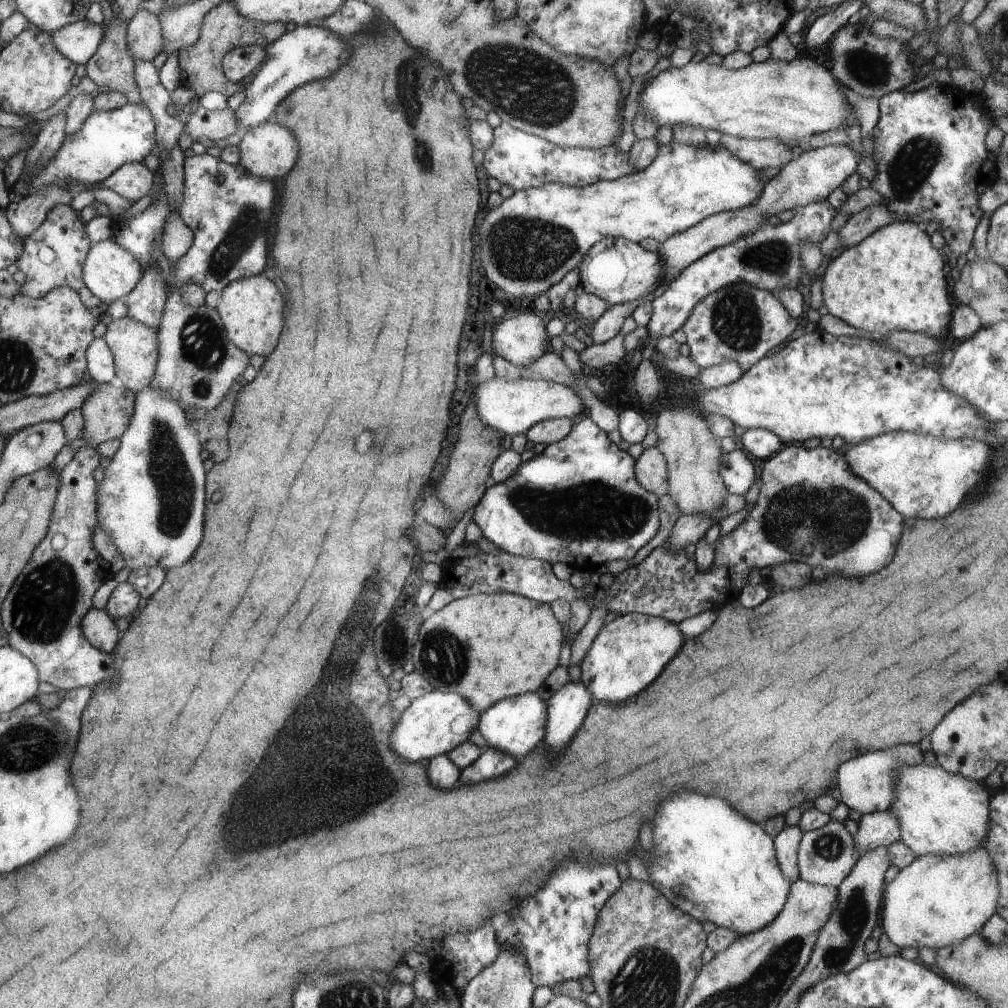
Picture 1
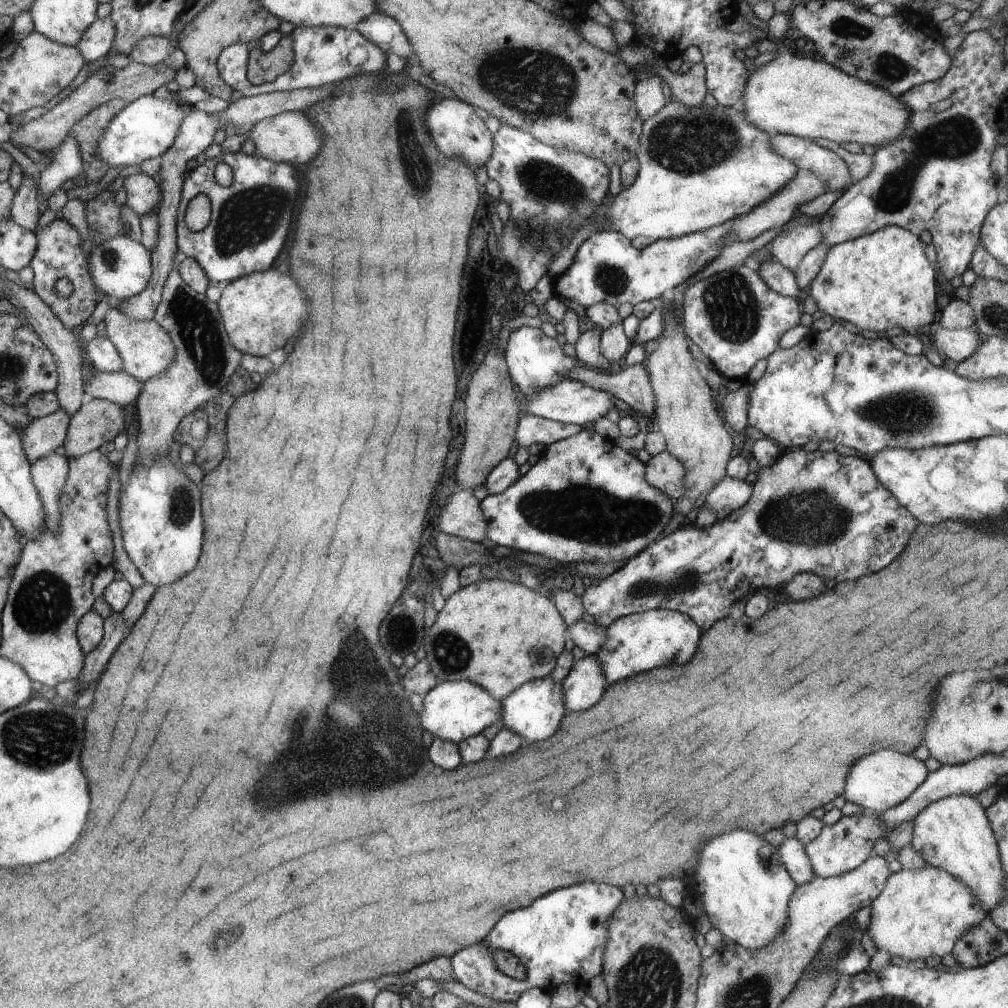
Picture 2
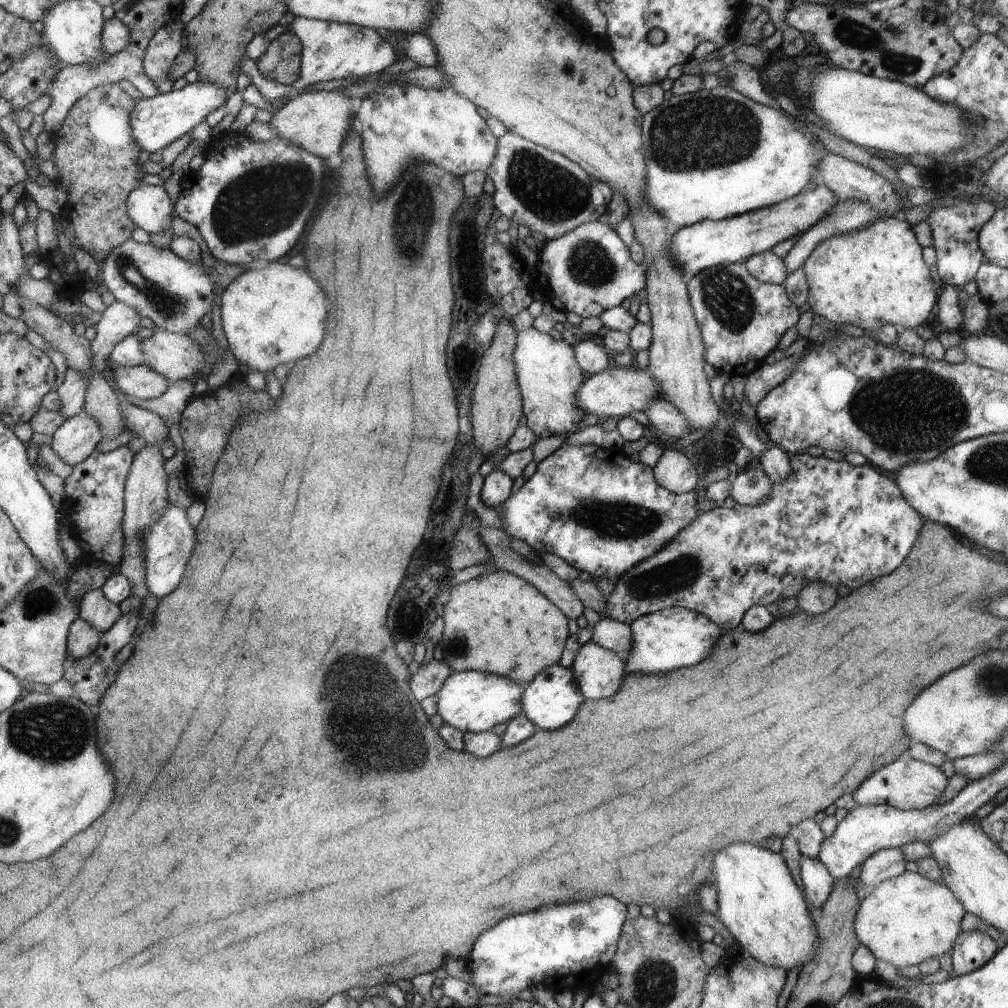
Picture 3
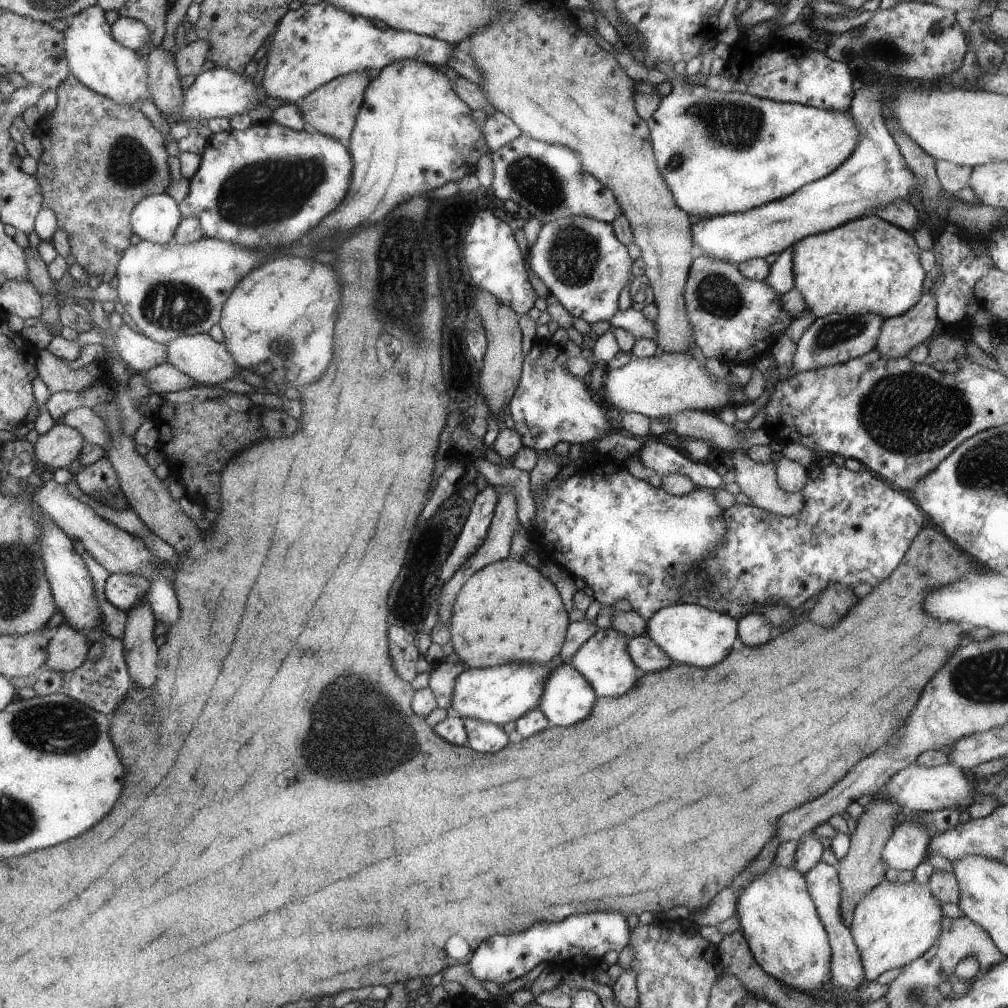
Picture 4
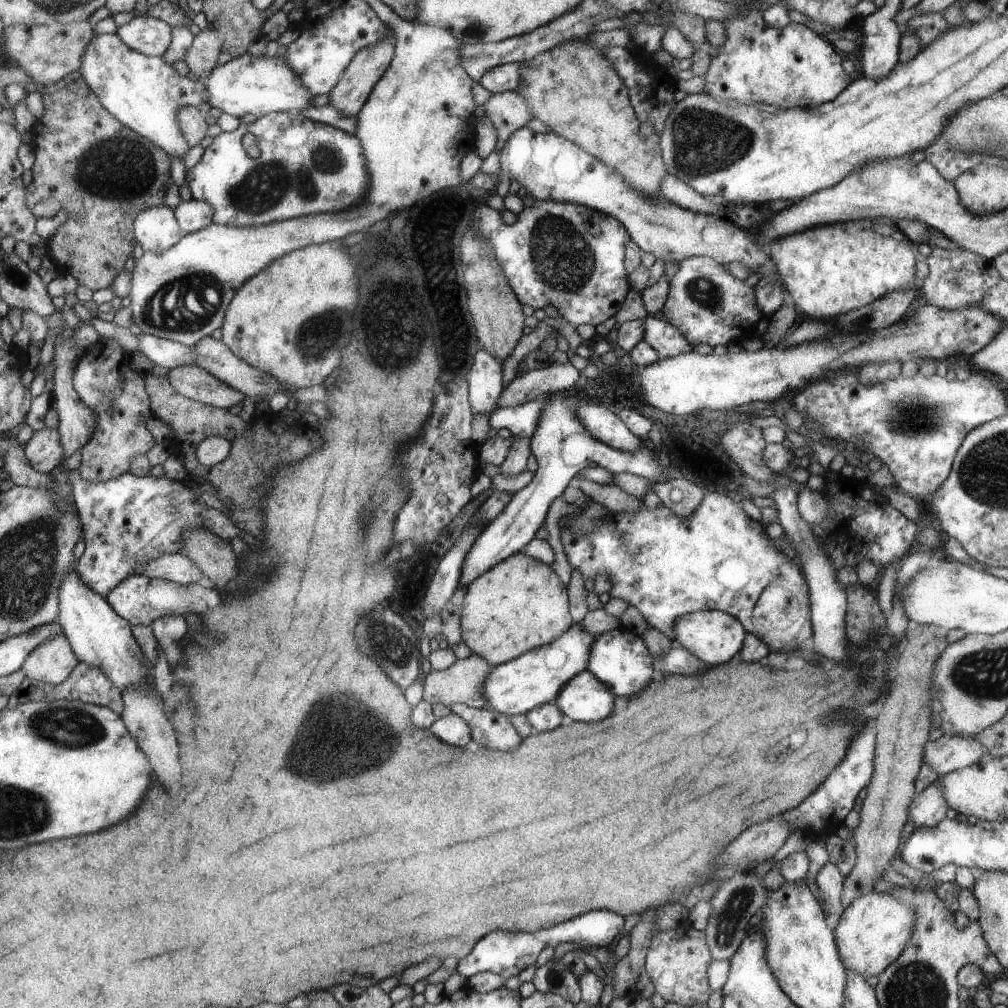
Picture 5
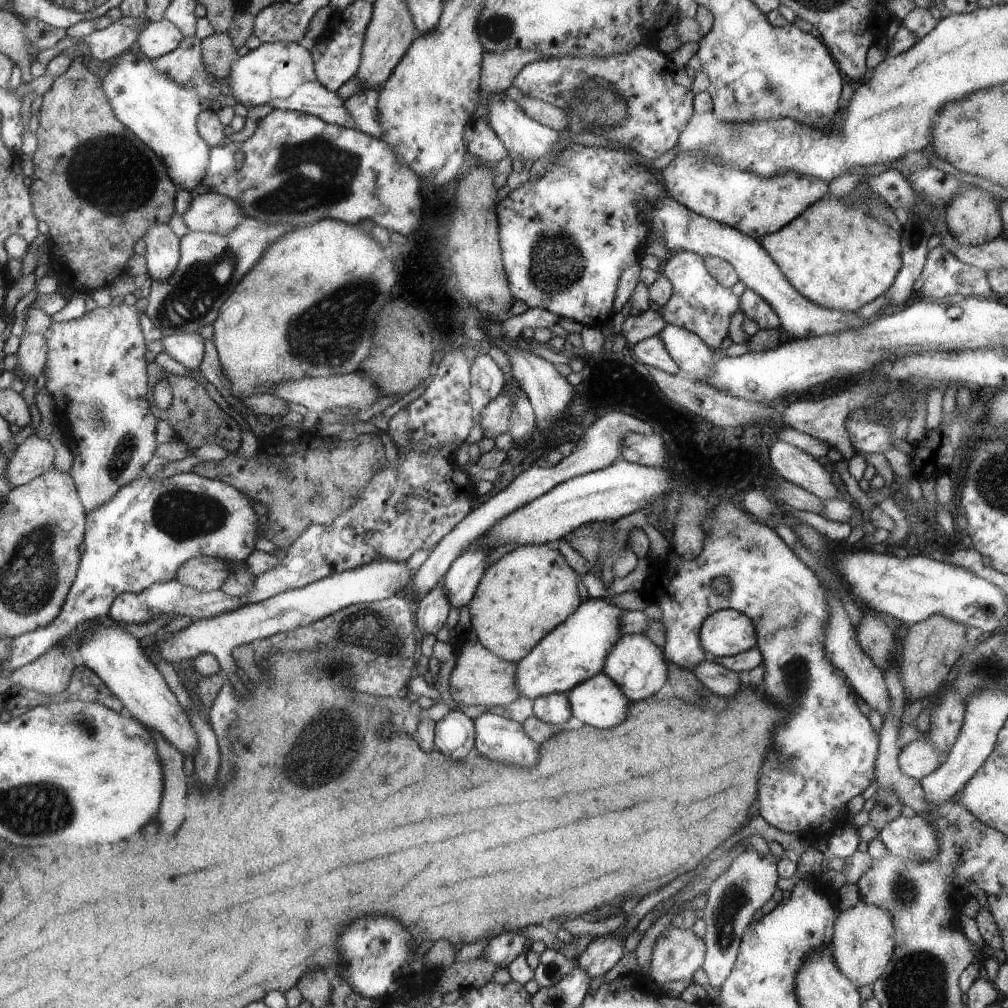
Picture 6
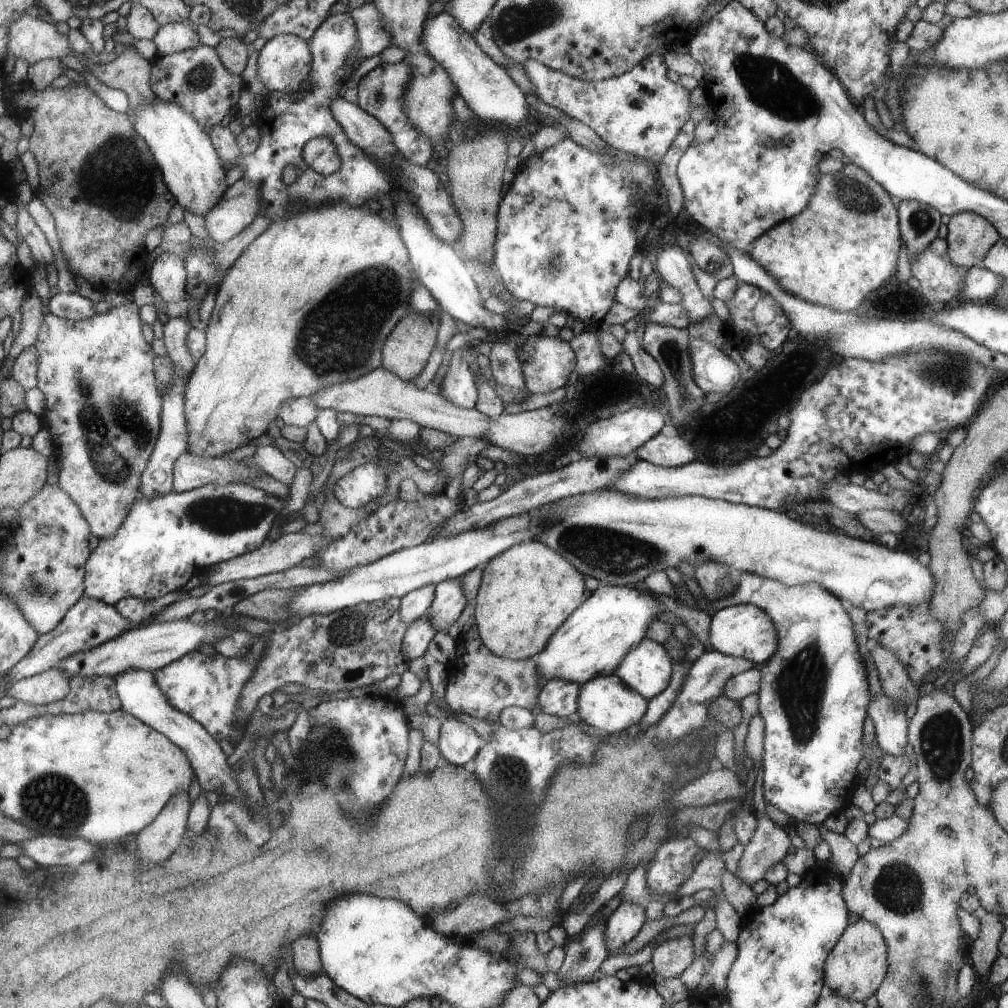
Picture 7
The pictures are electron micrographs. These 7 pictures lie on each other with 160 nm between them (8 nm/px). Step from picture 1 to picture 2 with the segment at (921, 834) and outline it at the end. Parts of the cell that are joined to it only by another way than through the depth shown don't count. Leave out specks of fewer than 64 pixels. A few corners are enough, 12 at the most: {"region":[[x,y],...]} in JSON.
{"region":[[950,795],[914,818],[911,845],[989,914],[1006,871],[985,808]]}

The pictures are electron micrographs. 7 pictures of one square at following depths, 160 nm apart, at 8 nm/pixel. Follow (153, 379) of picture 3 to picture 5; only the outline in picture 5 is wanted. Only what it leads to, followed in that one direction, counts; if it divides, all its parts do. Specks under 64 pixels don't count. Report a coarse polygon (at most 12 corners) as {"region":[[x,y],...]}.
{"region":[[198,365],[166,376],[182,396],[223,409],[246,395]]}

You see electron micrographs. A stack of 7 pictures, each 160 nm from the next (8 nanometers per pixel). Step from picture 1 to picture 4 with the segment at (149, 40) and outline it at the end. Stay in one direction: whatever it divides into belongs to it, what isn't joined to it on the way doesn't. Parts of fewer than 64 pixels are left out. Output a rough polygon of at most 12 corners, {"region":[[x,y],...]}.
{"region":[[172,51],[148,54],[150,94],[163,114],[178,115],[183,89]]}

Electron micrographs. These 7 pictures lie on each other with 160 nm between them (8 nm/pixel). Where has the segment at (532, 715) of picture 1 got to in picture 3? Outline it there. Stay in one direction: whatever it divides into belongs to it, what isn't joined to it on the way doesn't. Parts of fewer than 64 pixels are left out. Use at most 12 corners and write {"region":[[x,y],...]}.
{"region":[[555,664],[525,686],[523,712],[558,730],[585,696],[571,669]]}

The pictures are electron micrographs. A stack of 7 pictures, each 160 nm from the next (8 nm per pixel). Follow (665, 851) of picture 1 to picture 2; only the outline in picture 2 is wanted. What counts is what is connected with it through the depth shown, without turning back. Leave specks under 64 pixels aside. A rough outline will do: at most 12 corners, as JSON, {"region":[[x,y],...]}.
{"region":[[736,830],[702,848],[687,895],[758,951],[798,886],[778,848]]}

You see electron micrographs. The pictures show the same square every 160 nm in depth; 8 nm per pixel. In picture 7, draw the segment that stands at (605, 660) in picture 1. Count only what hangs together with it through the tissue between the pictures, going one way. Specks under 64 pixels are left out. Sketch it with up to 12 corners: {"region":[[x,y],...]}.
{"region":[[758,605],[711,616],[716,651],[761,666],[779,650],[778,628]]}

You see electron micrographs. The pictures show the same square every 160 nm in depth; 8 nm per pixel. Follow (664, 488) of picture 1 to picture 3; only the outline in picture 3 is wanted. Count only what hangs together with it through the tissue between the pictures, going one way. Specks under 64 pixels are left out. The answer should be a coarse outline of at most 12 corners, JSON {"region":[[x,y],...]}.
{"region":[[665,449],[653,471],[664,488],[678,495],[694,491],[694,464]]}

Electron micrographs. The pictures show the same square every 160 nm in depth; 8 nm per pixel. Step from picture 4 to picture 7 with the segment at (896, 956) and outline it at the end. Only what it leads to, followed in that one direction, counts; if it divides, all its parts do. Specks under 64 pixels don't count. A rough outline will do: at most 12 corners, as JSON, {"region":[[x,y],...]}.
{"region":[[877,925],[846,927],[825,960],[825,985],[864,1003],[888,974]]}

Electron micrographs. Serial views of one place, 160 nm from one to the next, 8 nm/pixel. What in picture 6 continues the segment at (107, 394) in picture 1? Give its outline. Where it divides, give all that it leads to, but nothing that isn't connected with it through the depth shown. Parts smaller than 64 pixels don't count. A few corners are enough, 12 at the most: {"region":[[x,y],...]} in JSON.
{"region":[[30,435],[7,462],[14,489],[44,475],[56,450]]}

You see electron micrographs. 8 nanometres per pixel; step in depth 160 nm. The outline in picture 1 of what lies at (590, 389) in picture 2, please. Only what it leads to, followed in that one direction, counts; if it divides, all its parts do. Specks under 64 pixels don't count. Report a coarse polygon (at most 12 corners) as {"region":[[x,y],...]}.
{"region":[[494,377],[472,393],[503,436],[584,412],[579,390]]}

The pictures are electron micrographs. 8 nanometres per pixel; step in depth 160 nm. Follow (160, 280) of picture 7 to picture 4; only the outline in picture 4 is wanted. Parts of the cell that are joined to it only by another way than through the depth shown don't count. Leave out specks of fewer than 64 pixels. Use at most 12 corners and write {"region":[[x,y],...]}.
{"region":[[167,193],[132,214],[142,241],[170,243],[183,216]]}

